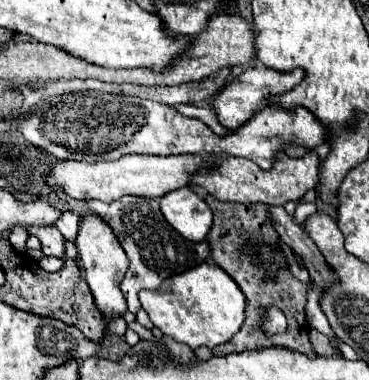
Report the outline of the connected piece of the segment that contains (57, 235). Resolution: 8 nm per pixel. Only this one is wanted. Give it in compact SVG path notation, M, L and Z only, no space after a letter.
M45 226L45 228L29 228L31 236L37 236L43 244L43 254L45 256L57 256L63 258L65 254L65 238L55 226Z

